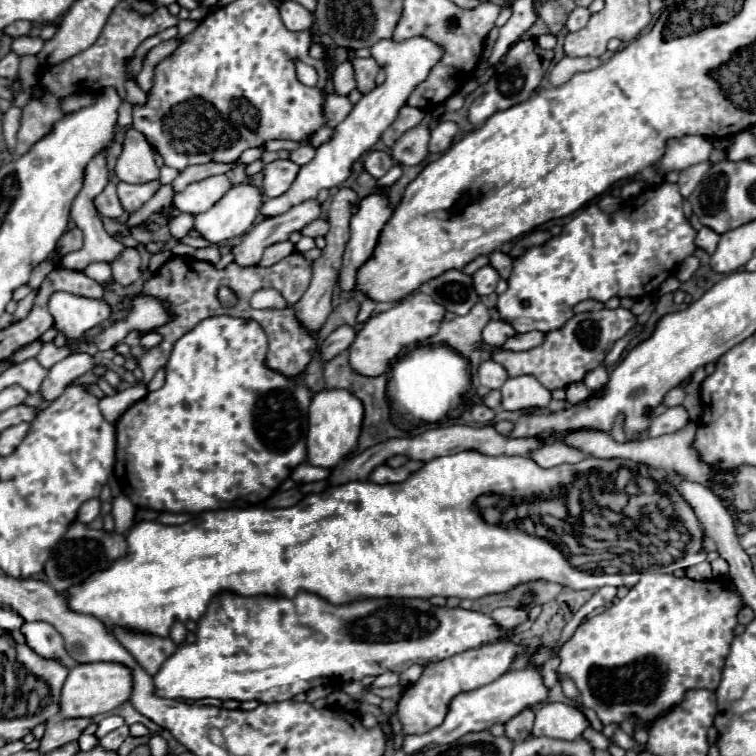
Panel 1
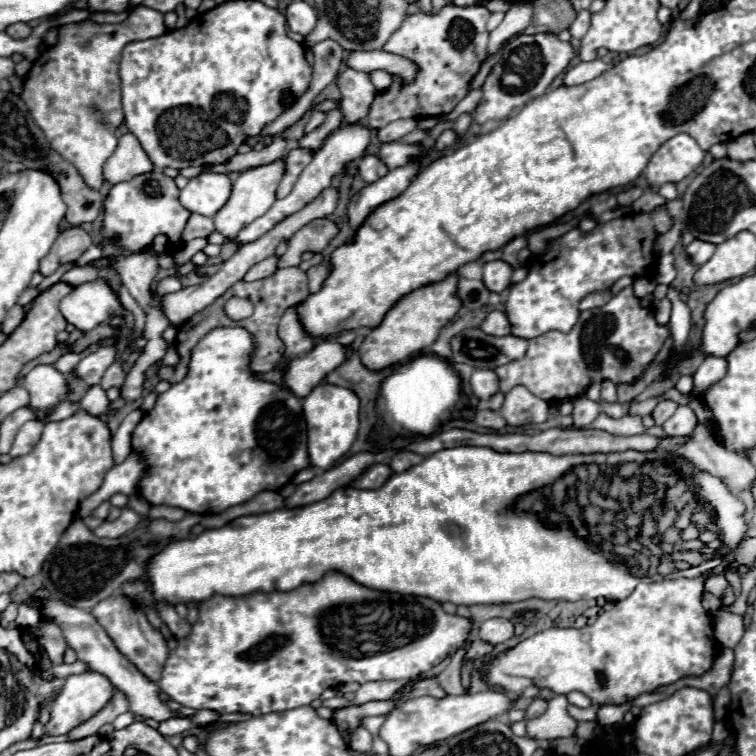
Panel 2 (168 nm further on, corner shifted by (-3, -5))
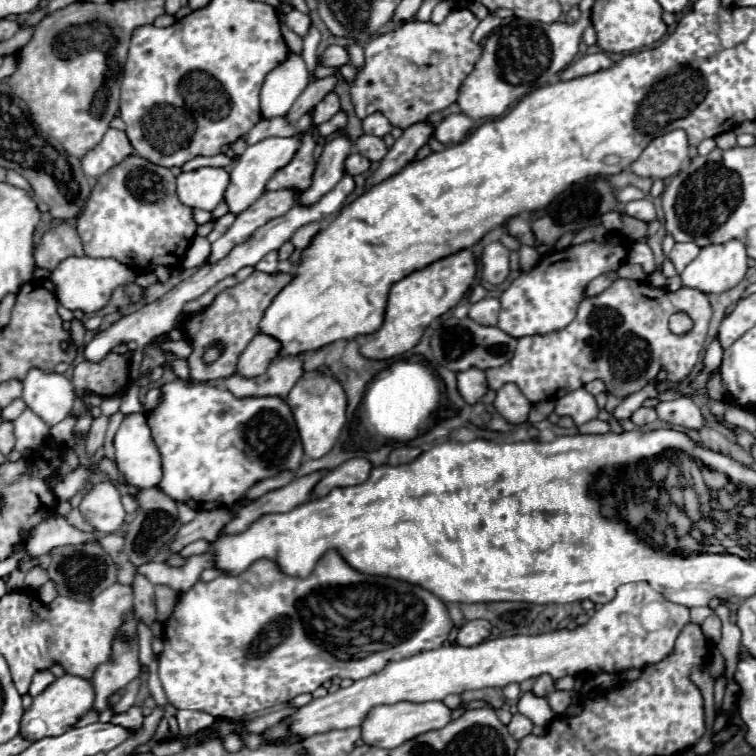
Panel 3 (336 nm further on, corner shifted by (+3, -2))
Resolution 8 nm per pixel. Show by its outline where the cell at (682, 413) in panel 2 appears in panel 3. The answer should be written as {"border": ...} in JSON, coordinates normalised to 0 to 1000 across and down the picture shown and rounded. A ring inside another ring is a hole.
{"border":[[[910,525],[873,530],[865,541],[870,546],[870,554],[876,554],[892,565],[907,565],[907,567],[929,567],[931,565],[931,552],[929,552],[926,538]]]}

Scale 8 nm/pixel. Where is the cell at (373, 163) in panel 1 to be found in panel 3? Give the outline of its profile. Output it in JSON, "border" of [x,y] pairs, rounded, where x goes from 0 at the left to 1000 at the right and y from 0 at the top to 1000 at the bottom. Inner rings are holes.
{"border":[[[468,200],[466,205],[460,205],[460,210],[458,210],[455,221],[458,221],[458,229],[463,229],[463,231],[476,231],[476,229],[487,226],[489,213],[487,213],[484,208],[479,208],[476,202],[471,202],[471,200]]]}

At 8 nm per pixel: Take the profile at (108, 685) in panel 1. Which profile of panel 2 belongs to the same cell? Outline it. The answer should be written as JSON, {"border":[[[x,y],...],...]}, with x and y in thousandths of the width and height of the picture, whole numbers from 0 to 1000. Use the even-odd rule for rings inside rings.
{"border":[[[122,886],[90,894],[79,918],[74,921],[74,926],[66,934],[66,955],[61,958],[61,968],[69,971],[69,974],[90,971],[95,963],[114,955],[124,944],[130,944],[132,937],[138,937],[138,931],[143,931],[143,926],[151,921],[151,913],[153,910],[148,907],[148,902],[140,894],[135,894],[130,889],[122,889]]]}

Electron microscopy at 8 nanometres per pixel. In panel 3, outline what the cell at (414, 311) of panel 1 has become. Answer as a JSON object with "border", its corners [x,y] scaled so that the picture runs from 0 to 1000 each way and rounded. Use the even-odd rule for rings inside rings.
{"border":[[[611,329],[606,335],[598,335],[595,340],[585,340],[563,351],[563,356],[553,356],[537,364],[516,382],[511,422],[505,433],[492,443],[471,448],[476,456],[476,467],[487,475],[519,475],[542,464],[556,451],[561,435],[574,422],[603,406],[603,401],[622,382],[627,366],[630,366],[630,343],[622,329]]]}

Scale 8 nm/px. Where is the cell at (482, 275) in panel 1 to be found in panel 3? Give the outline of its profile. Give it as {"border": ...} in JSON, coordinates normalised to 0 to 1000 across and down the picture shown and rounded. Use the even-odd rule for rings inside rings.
{"border":[[[661,319],[643,324],[638,335],[638,361],[646,374],[661,377],[672,366],[675,361],[672,340],[675,340],[675,329],[669,329]]]}

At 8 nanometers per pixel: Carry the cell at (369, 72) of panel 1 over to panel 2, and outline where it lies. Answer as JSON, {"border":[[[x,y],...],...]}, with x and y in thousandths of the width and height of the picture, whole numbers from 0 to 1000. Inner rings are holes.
{"border":[[[458,90],[455,98],[447,101],[447,114],[452,122],[450,146],[455,148],[455,164],[476,161],[487,153],[489,138],[497,130],[497,116],[489,106],[489,98]]]}

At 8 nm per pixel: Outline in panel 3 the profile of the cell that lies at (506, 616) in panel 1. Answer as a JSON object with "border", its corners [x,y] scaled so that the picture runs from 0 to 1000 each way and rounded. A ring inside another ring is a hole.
{"border":[[[632,819],[632,821],[616,821],[616,824],[606,832],[603,853],[624,856],[624,853],[638,851],[640,845],[646,845],[648,829],[651,829],[651,827],[648,827],[646,821],[640,821],[640,819]]]}

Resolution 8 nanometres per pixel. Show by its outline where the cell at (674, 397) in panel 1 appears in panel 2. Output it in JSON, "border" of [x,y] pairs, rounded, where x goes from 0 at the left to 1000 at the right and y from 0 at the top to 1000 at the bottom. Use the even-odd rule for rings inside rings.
{"border":[[[873,529],[870,532],[870,537],[865,540],[865,545],[862,545],[862,550],[865,550],[865,556],[868,556],[868,561],[876,561],[878,556],[884,556],[889,548],[892,548],[892,542],[897,540],[897,534],[894,532],[889,532],[889,529]]]}

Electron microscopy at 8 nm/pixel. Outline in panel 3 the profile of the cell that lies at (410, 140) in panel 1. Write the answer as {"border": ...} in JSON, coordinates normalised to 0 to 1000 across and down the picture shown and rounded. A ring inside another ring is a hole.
{"border":[[[476,179],[468,187],[468,200],[479,202],[479,208],[484,208],[487,213],[505,213],[513,197],[511,197],[511,192],[508,192],[508,187],[503,181]]]}

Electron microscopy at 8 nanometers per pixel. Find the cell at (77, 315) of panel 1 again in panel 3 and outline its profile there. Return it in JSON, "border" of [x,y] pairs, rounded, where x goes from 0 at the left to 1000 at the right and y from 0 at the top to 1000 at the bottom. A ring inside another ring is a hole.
{"border":[[[87,340],[87,345],[82,345],[71,358],[69,358],[69,374],[74,380],[74,393],[77,398],[101,411],[101,409],[108,409],[111,414],[124,414],[124,411],[132,411],[148,385],[159,377],[167,377],[167,374],[175,374],[180,369],[180,364],[175,361],[172,353],[151,345],[151,343],[122,343],[122,340]]]}

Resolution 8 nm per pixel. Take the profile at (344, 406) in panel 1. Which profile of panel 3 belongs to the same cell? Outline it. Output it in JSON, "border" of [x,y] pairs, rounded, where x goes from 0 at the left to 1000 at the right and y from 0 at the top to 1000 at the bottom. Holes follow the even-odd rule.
{"border":[[[423,491],[402,493],[381,520],[378,533],[389,546],[389,557],[392,557],[405,604],[421,607],[431,602],[442,591],[450,575],[450,567],[458,560],[458,520],[450,512],[450,507],[439,496],[429,496]]]}

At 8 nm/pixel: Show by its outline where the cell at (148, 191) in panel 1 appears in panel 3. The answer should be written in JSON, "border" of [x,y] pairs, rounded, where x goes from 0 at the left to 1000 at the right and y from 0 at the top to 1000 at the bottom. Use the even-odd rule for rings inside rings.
{"border":[[[169,205],[130,234],[114,276],[101,290],[101,303],[116,340],[148,340],[185,364],[204,358],[209,351],[238,353],[259,313],[262,295],[254,276],[235,266],[233,234],[225,224]]]}

